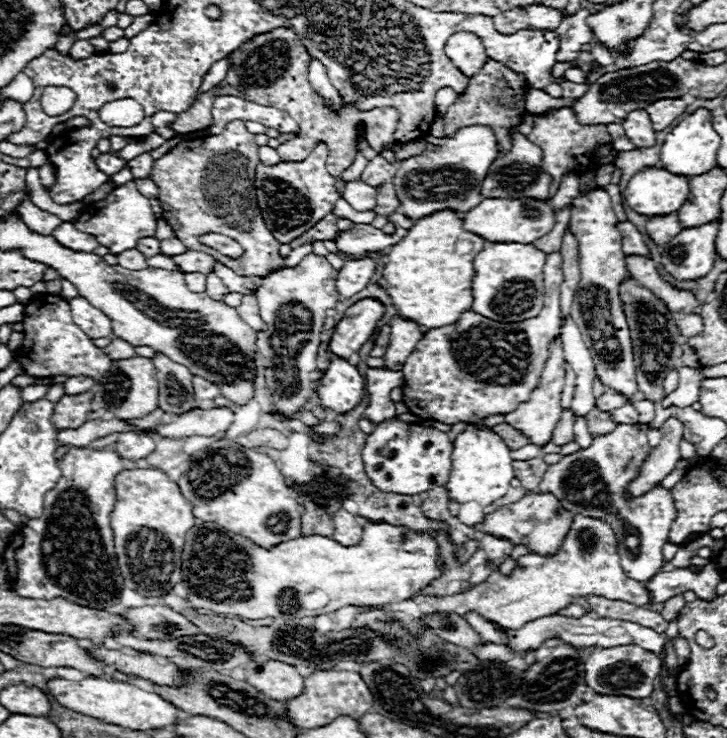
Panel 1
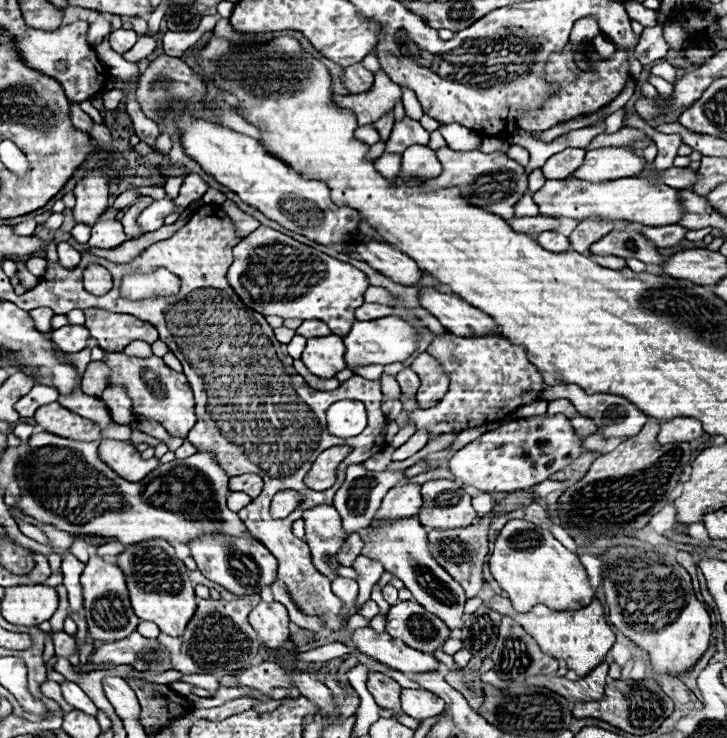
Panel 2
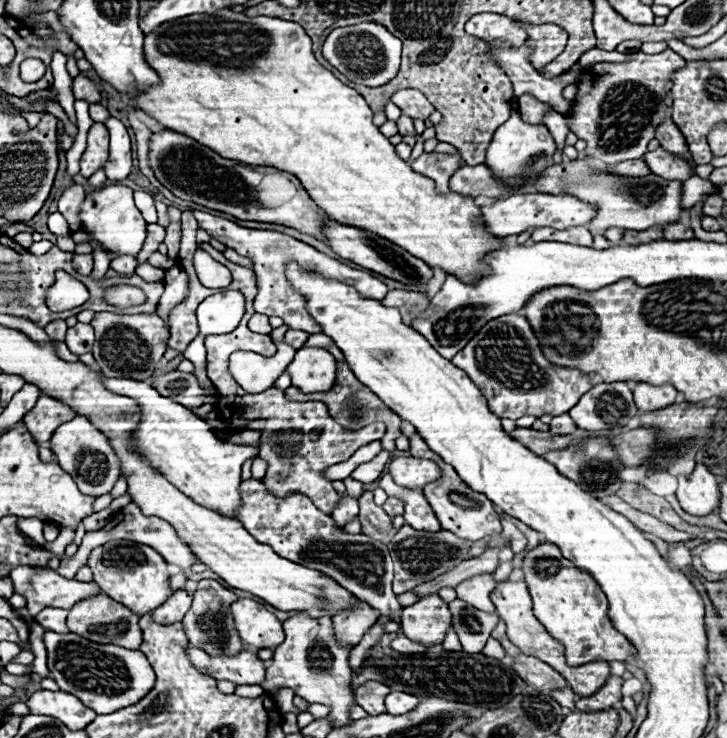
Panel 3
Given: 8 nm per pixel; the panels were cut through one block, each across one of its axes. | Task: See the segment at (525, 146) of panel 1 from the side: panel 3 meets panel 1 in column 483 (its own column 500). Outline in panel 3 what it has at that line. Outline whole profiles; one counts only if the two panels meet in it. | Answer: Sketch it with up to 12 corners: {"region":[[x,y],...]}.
{"region":[[460,164],[450,190],[476,196],[504,196],[484,164]]}

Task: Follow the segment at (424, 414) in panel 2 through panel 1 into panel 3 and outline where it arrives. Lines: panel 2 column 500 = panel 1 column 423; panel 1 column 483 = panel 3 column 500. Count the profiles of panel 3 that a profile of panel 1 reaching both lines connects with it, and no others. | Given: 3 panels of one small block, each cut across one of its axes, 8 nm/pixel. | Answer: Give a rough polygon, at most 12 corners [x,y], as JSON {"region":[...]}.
{"region":[[518,314],[452,358],[496,416],[564,414],[592,376],[546,362]]}

